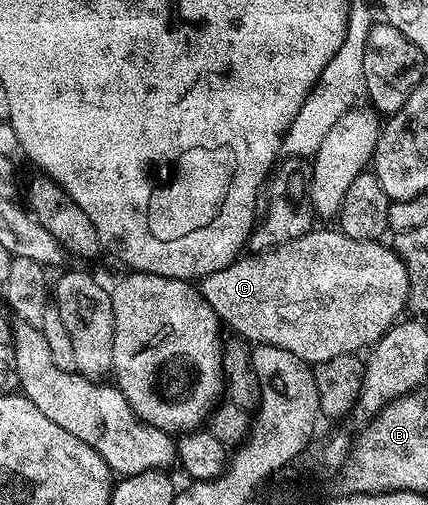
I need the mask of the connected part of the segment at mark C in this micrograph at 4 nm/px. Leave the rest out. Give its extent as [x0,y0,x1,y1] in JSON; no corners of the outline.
[200,229,410,365]

